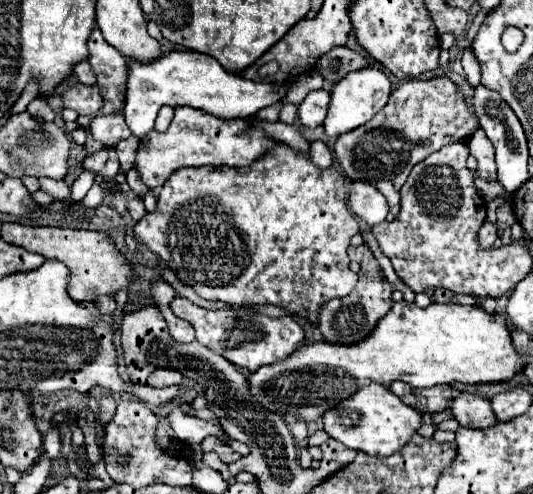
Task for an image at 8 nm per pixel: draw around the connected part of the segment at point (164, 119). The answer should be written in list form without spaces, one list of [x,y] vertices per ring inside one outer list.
[[[164,106],[160,112],[158,112],[158,118],[156,118],[156,132],[164,132],[168,126],[170,126],[170,120],[174,116],[174,110],[170,106]]]

